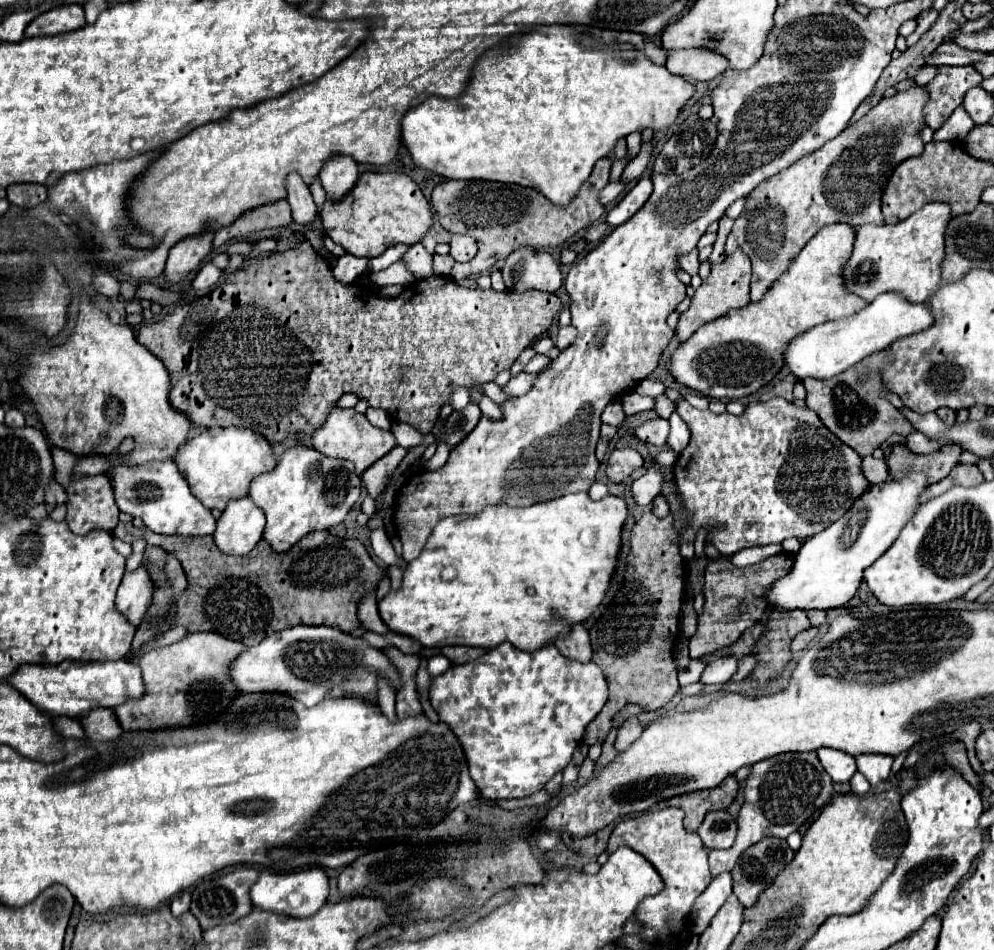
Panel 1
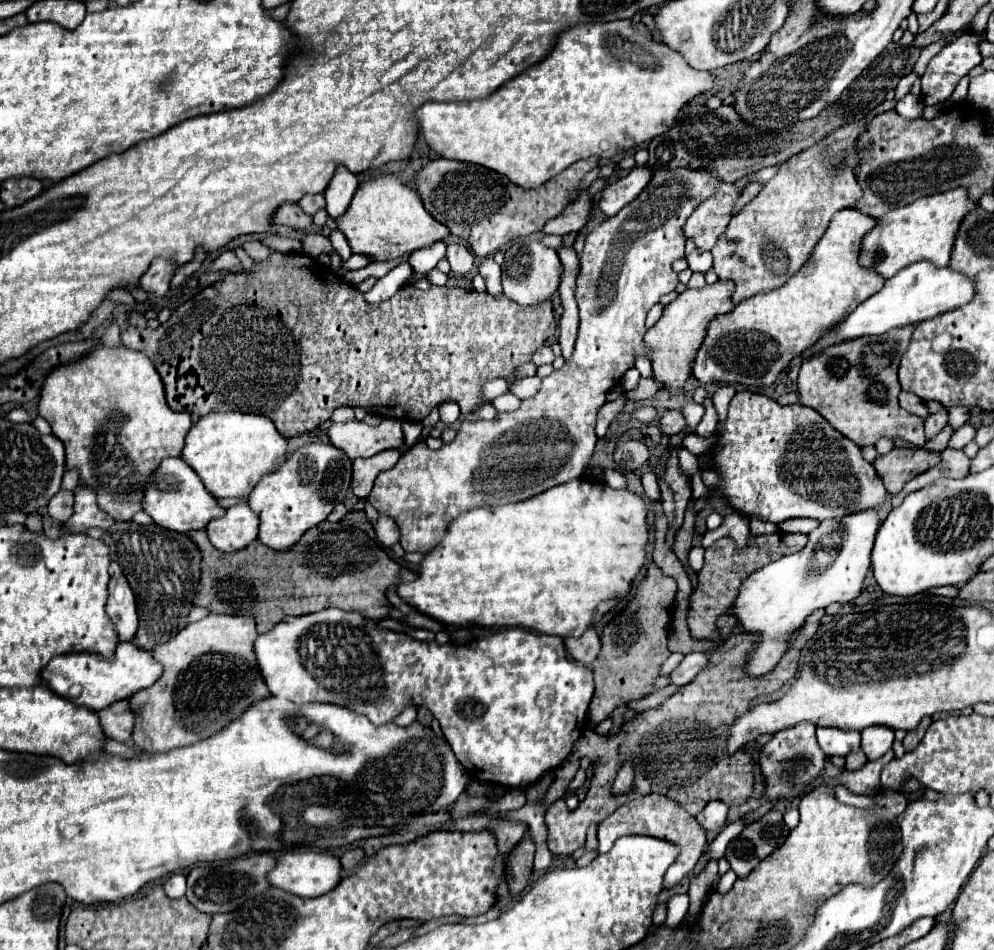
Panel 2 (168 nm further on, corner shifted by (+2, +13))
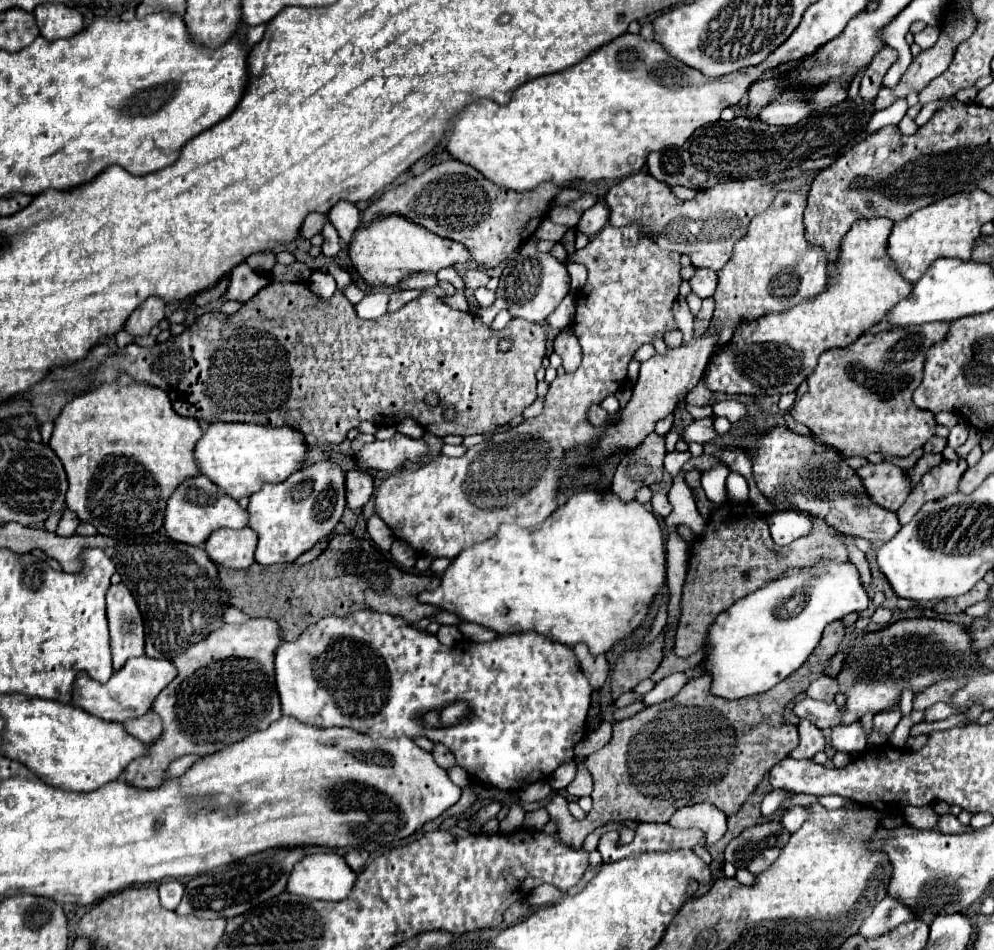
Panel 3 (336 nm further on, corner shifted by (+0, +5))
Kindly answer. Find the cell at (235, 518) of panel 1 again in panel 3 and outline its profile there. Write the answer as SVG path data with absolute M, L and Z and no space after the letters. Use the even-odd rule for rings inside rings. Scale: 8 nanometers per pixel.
M249 526L239 530L219 528L205 542L205 550L213 562L235 570L247 568L255 562L253 560L255 548L257 548L257 532Z

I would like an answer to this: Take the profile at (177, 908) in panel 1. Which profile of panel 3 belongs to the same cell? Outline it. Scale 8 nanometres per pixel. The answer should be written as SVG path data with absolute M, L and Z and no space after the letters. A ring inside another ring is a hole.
M169 880L169 882L163 882L159 886L159 896L161 896L161 906L167 908L167 910L175 910L183 898L183 892L185 892L185 886L177 880Z

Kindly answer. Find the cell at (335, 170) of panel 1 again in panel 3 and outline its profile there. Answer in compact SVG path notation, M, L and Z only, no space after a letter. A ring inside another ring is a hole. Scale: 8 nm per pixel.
M339 200L331 210L329 210L329 220L333 222L333 226L337 228L339 236L345 240L345 242L351 242L353 238L353 232L355 228L359 226L361 222L361 214L357 210L355 204L351 204L349 200Z

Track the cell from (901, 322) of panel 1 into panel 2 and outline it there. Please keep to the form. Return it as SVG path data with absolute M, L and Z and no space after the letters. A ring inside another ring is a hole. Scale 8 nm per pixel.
M915 262L907 268L903 268L899 274L889 278L885 286L861 302L855 312L851 312L835 330L839 332L839 342L853 340L859 336L871 336L871 334L885 334L891 328L907 326L907 324L919 324L923 320L935 318L943 312L955 310L971 302L971 296L975 294L973 280L965 274L953 270L951 266L935 266L933 262Z

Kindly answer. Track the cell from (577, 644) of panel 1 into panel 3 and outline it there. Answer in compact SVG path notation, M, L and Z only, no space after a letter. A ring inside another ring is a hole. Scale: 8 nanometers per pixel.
M575 644L573 652L579 660L579 666L583 670L583 674L589 678L589 684L593 686L593 690L603 688L605 680L607 680L607 672L609 672L609 664L607 658L603 654L593 656L585 644Z

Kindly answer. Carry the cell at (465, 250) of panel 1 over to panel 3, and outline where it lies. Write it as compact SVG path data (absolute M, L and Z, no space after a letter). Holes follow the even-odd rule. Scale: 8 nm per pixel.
M475 268L475 270L467 270L461 278L463 278L465 288L471 288L471 290L475 290L475 288L487 284L487 274L485 274L483 270L479 270L479 268Z

